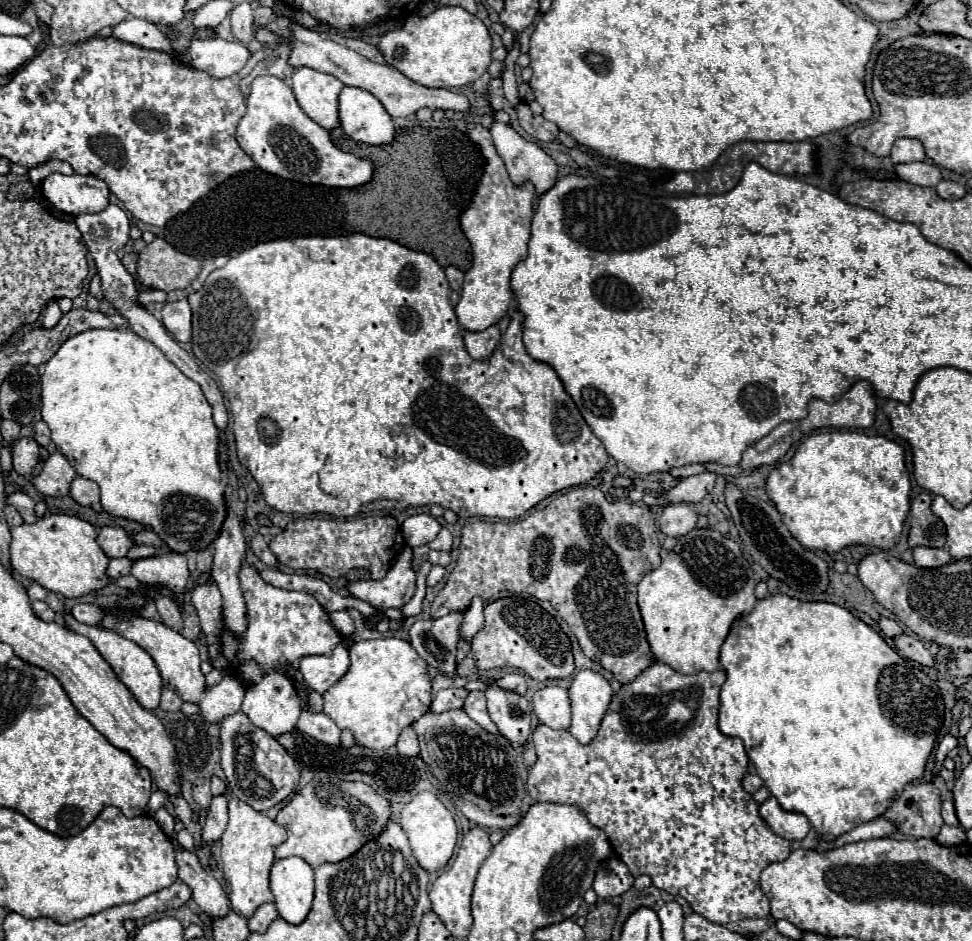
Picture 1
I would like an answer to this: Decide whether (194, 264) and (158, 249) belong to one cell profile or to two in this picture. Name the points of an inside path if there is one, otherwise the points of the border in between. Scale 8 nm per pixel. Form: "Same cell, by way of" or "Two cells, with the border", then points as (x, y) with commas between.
Same cell, by way of (174, 264)

